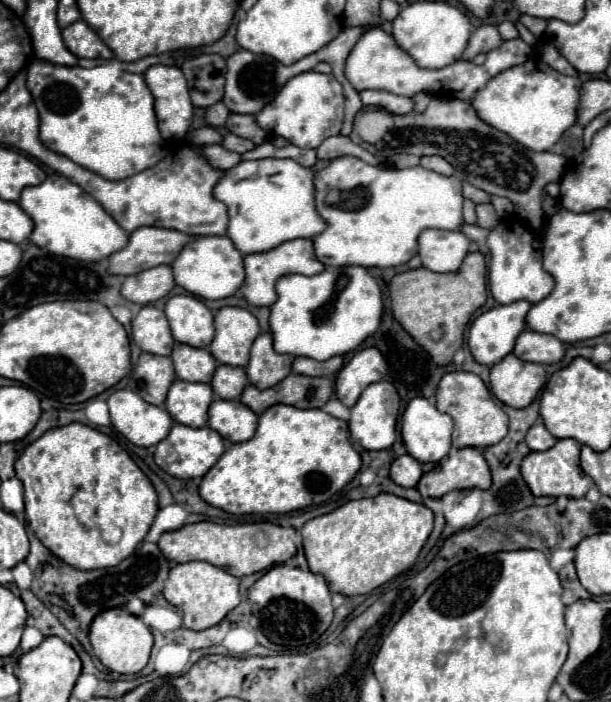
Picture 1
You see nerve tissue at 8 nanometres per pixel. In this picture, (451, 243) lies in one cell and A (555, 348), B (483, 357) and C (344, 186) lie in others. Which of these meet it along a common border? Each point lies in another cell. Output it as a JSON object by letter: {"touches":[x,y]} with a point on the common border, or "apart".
{"A":"apart","B":"apart","C":{"touches":[432,228]}}

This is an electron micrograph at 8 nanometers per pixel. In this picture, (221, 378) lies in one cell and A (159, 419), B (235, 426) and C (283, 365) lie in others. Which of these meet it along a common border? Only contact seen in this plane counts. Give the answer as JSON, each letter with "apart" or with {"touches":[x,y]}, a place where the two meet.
{"A":"apart","B":{"touches":[226,399]},"C":{"touches":[246,375]}}

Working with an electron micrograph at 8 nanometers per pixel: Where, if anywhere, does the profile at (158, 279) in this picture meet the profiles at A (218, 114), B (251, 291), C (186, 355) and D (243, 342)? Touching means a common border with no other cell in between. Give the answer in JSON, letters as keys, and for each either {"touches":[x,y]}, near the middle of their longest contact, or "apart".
{"A":"apart","B":"apart","C":"apart","D":"apart"}

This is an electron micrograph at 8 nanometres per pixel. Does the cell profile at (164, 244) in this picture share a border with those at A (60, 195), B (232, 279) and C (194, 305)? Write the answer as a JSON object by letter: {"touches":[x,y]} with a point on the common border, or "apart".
{"A":{"touches":[122,247]},"B":{"touches":[180,250]},"C":"apart"}

